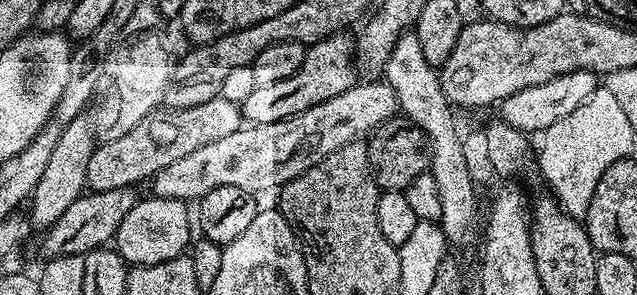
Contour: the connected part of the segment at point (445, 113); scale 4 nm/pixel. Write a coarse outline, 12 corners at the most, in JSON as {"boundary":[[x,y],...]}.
{"boundary":[[415,31],[382,75],[432,153],[438,223],[452,248],[477,243],[476,188],[454,108]]}

